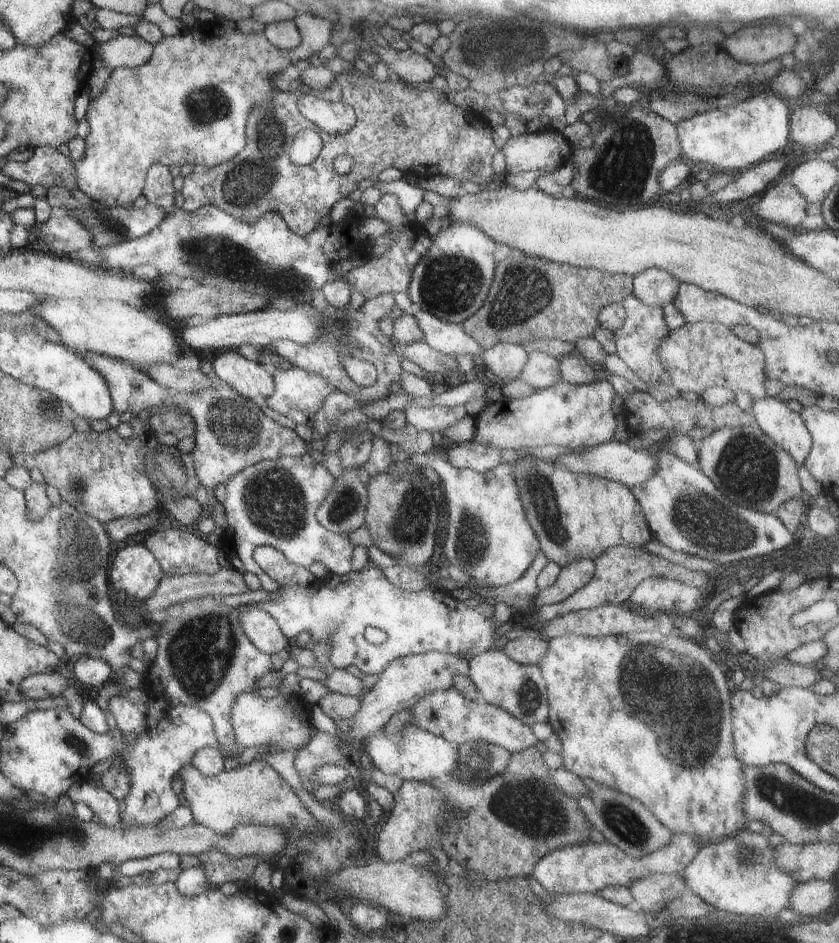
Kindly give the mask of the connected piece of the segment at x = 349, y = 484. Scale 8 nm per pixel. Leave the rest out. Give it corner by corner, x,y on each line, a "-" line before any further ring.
343,470
315,512
317,522
333,534
351,534
365,524
367,486
359,482
357,470

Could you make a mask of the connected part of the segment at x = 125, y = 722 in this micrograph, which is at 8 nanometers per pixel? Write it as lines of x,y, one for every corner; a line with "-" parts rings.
113,696
107,706
109,706
109,712
115,718
117,730
121,730
123,734
135,732
139,736
139,734
143,734
147,730
147,726
145,726
145,710
141,706
131,704
129,700
119,698
119,696

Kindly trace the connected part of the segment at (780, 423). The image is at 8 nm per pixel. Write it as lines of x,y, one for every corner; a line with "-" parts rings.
765,396
763,400
753,400
753,404
751,404
751,414
755,416
755,424
757,424
779,448
783,448
783,450
791,456
791,460
797,464
797,468
805,464
805,458
807,458
813,442
811,442
811,434
807,432
803,420
801,420
801,416
799,416
799,412
791,412
791,410
785,406
785,402
781,402
779,398
767,398
767,396

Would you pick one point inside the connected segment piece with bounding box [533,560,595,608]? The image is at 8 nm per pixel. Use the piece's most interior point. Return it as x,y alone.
571,578

